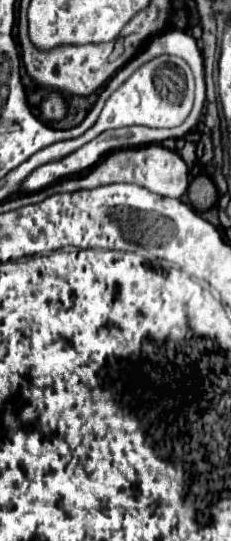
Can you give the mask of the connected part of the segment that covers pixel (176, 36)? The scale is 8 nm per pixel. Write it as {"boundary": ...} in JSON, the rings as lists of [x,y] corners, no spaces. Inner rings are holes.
{"boundary":[[[166,30],[166,32],[162,32],[162,34],[152,36],[152,40],[150,40],[150,44],[146,46],[146,50],[136,55],[136,57],[130,60],[109,80],[103,91],[100,93],[96,104],[94,104],[92,110],[90,110],[88,114],[94,115],[96,113],[100,113],[107,99],[110,97],[112,92],[114,92],[114,90],[122,85],[142,64],[148,62],[148,60],[152,60],[152,58],[156,58],[156,56],[160,56],[160,54],[176,54],[176,56],[184,58],[184,60],[190,64],[192,72],[194,72],[195,99],[194,108],[192,108],[190,116],[186,118],[186,134],[188,134],[188,132],[190,132],[190,130],[196,126],[196,122],[200,120],[200,116],[202,116],[202,108],[204,108],[204,100],[206,100],[206,84],[204,84],[204,64],[202,64],[202,60],[200,60],[200,50],[198,50],[198,46],[196,46],[196,40],[194,40],[192,36],[188,36],[186,32],[182,32],[182,30]]]}

